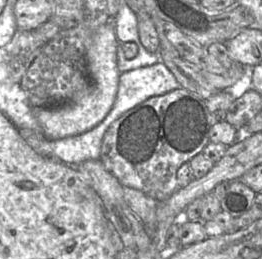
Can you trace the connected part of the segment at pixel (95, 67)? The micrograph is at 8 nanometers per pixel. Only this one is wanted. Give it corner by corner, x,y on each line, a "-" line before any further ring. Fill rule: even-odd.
109,22
102,25
93,32
86,52
86,70
89,85
85,92
75,100
36,109
37,120
43,134
48,139
57,140
85,133
101,123
107,116
115,102
121,75
117,66
118,46
119,41
113,23

